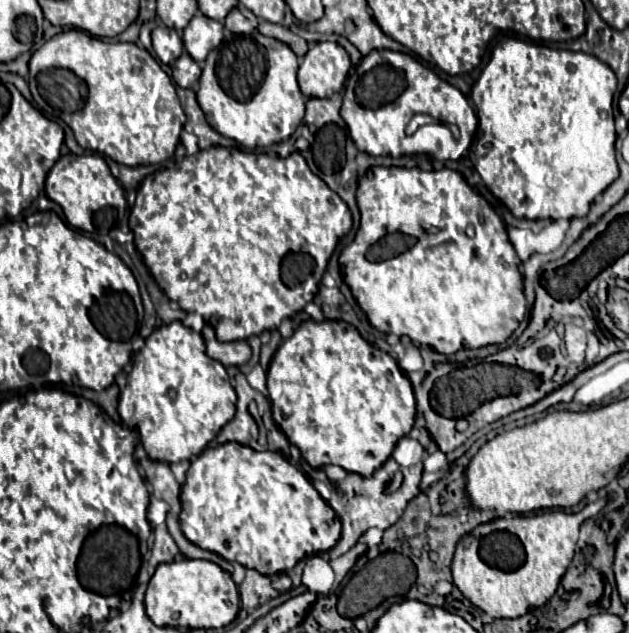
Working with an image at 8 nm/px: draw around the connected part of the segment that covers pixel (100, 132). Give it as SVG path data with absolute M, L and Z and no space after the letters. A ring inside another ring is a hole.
M70 29L64 33L54 35L50 41L46 41L29 61L29 89L32 89L32 97L38 105L38 109L50 117L50 119L62 119L66 125L72 127L74 137L82 149L92 149L100 155L106 155L114 159L116 163L136 167L136 165L152 165L162 163L170 159L176 151L180 131L184 127L186 115L180 107L180 101L176 97L176 89L170 81L170 77L160 69L160 65L154 61L154 57L136 43L107 42L98 37L92 37L90 33L84 33L80 29ZM44 69L68 69L78 79L84 79L88 85L88 101L86 103L54 103L52 91L44 85L42 73Z

